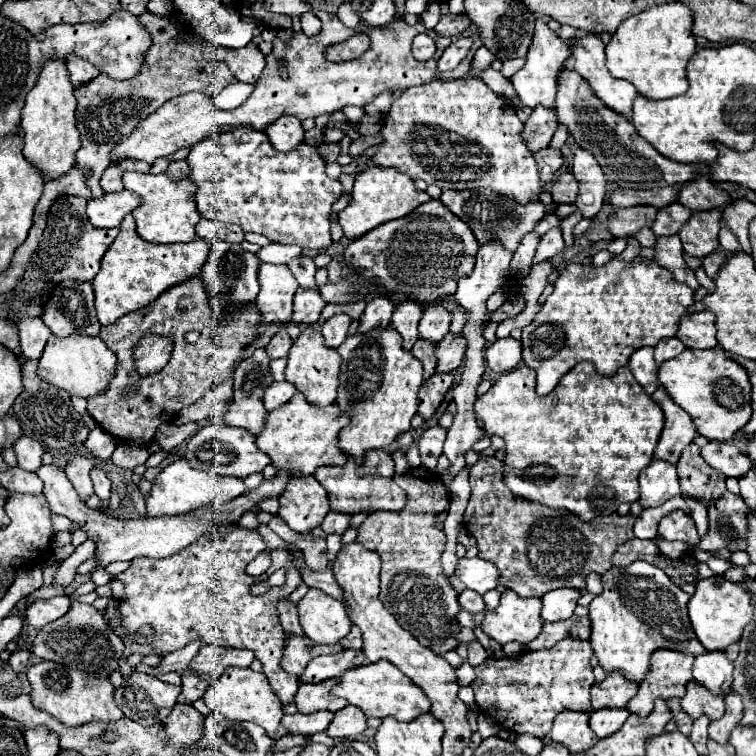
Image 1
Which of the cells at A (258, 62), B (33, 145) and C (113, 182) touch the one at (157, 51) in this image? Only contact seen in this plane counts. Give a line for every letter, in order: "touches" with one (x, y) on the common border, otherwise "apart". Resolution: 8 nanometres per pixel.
A: touches (218, 60)
B: touches (76, 126)
C: touches (101, 178)

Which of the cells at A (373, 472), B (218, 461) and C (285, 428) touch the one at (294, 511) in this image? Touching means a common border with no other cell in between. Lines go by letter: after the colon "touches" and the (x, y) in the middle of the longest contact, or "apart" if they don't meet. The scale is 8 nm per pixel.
A: touches (323, 489)
B: apart
C: touches (302, 474)

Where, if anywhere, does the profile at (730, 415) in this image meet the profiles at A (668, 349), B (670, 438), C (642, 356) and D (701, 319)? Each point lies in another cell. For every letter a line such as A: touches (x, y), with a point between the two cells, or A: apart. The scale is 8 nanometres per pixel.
A: touches (672, 357)
B: touches (679, 407)
C: touches (657, 375)
D: touches (702, 349)

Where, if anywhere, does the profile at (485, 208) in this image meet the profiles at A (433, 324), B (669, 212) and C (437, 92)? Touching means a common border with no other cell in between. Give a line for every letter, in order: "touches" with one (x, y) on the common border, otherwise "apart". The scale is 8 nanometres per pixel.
A: apart
B: apart
C: touches (494, 192)

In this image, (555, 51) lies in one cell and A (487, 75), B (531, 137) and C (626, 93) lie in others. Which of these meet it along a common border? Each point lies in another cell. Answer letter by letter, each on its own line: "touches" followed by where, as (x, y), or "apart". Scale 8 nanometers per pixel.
A: touches (513, 87)
B: touches (544, 107)
C: touches (570, 55)

